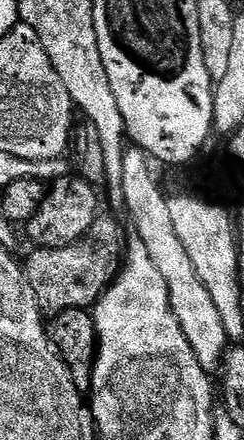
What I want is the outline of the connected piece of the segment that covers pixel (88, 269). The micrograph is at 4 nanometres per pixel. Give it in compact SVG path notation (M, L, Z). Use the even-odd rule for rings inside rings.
M105 213L98 214L97 220L71 245L59 249L39 247L30 250L29 260L24 260L25 276L39 301L39 309L52 317L67 309L92 308L109 284L117 277L123 262L123 238L121 227Z

